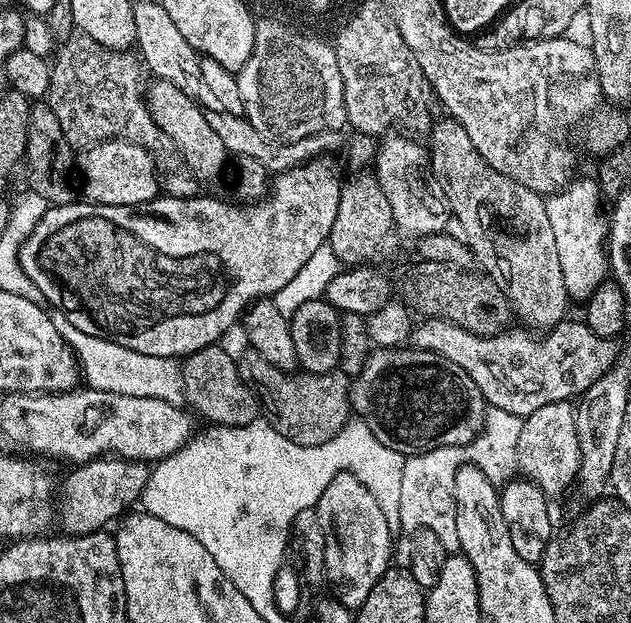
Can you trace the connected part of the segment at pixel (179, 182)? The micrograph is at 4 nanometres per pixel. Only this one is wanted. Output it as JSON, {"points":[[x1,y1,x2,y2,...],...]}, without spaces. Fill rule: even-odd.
{"points":[[73,32,55,47,50,65,50,88,46,105,58,116,66,140,74,148,119,140,146,148,162,175,162,186,171,197,191,198,197,193,198,179,174,148,174,140,154,124,146,101,146,82,140,79,142,62,128,50,111,50,90,36]]}

